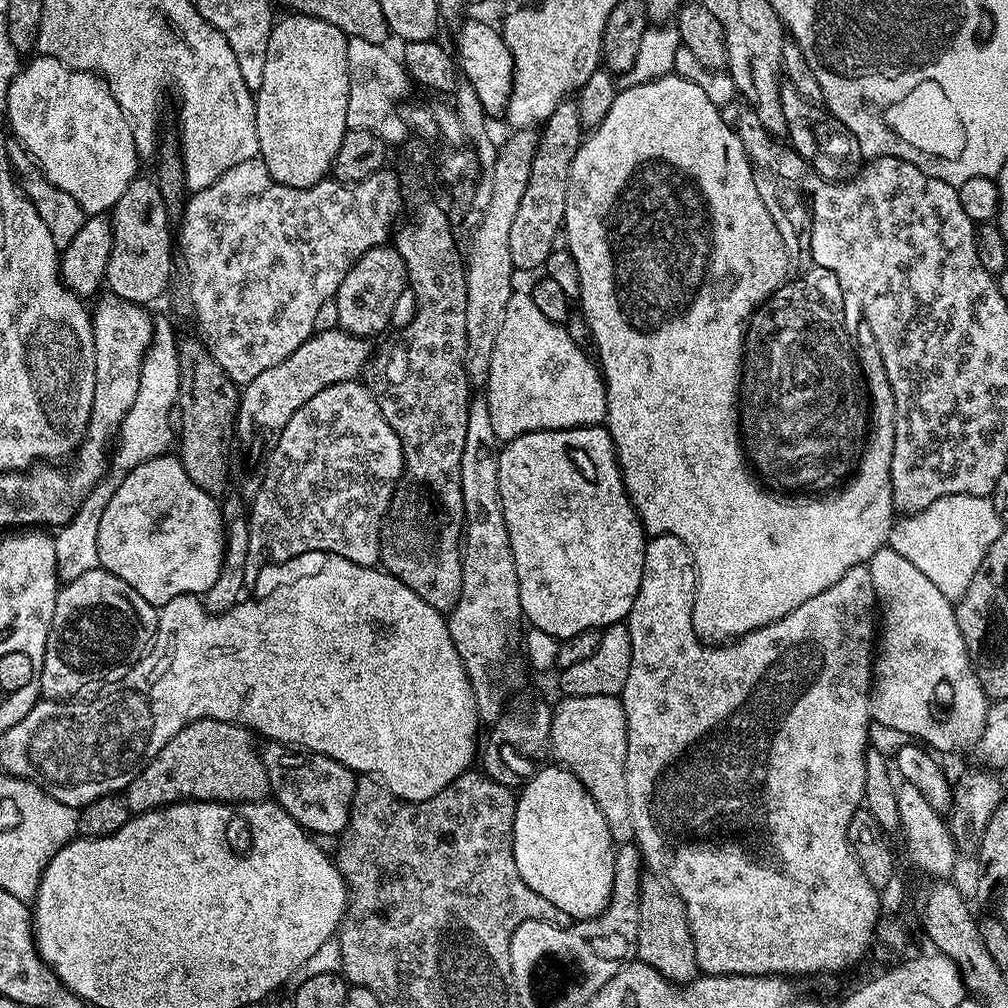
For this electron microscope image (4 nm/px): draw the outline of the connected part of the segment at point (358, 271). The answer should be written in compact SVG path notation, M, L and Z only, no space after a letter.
M395 246L372 248L358 258L358 262L342 278L334 297L338 308L338 324L344 331L373 338L384 332L392 324L394 302L398 302L398 294L409 287L406 262L398 254Z

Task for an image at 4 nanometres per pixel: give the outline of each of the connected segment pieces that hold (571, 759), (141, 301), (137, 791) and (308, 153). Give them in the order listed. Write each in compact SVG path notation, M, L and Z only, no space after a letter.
M564 696L552 714L551 755L555 763L573 772L602 810L617 845L635 841L634 814L626 790L628 727L619 696Z
M152 178L132 180L110 216L114 221L114 239L108 259L107 291L131 304L148 306L167 290L172 280L172 264L174 268L174 228L168 225L170 217L160 185Z
M196 720L188 724L162 746L162 750L137 774L126 789L128 807L133 813L149 812L151 808L162 808L165 804L189 800L218 800L221 802L251 802L265 799L269 795L266 766L260 757L260 748L255 744L253 733L241 724L221 720Z
M299 14L285 15L285 20L277 19L272 26L272 33L268 36L266 46L266 67L262 73L262 86L255 89L256 98L256 129L258 130L258 146L260 147L259 159L263 160L266 170L279 184L294 186L295 188L309 188L318 181L325 179L332 171L332 163L338 154L338 146L342 146L344 133L349 131L346 122L346 98L350 94L350 74L348 73L348 37L338 26L330 26L330 22L322 22L322 18L301 16Z

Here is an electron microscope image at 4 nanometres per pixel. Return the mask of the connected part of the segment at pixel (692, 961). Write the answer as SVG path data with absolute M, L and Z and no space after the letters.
M648 875L640 881L640 929L636 956L670 981L687 982L697 979L700 967L682 898L663 876Z

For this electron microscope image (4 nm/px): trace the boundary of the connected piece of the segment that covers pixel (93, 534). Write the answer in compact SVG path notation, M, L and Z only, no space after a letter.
M157 319L152 334L152 344L144 354L142 374L138 398L134 398L134 406L126 414L126 418L118 426L118 439L110 456L108 471L93 486L88 495L79 501L72 513L71 520L59 529L54 536L54 558L56 559L57 581L67 582L82 578L89 570L100 567L98 558L98 526L102 523L102 514L110 498L114 498L114 490L122 486L126 474L134 470L142 462L155 456L163 456L174 444L174 413L180 398L180 349L178 336L172 333L172 324L168 320Z

